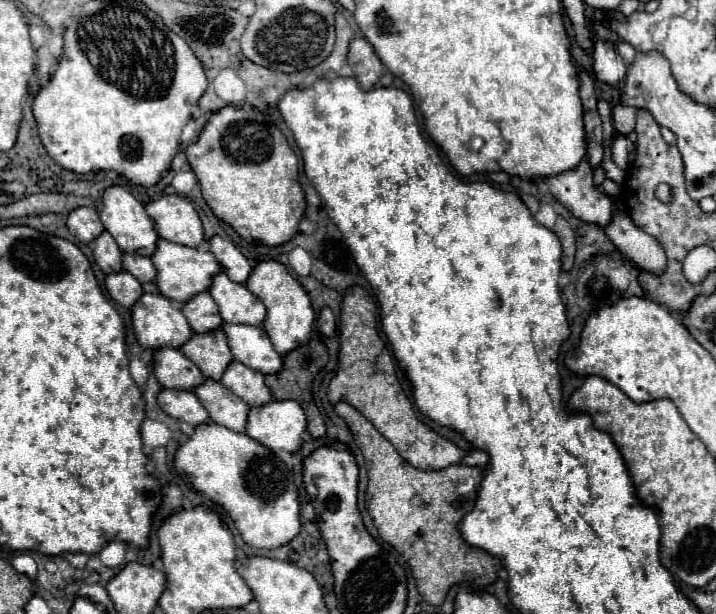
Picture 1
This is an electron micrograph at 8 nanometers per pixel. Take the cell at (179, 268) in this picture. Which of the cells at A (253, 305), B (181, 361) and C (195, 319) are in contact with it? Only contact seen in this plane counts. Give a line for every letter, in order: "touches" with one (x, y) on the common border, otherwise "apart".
A: touches (211, 279)
B: apart
C: touches (194, 295)

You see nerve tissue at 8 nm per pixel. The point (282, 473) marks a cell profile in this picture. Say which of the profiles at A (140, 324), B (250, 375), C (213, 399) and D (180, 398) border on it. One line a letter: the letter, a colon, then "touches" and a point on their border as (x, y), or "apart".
A: apart
B: apart
C: touches (226, 427)
D: touches (200, 423)

